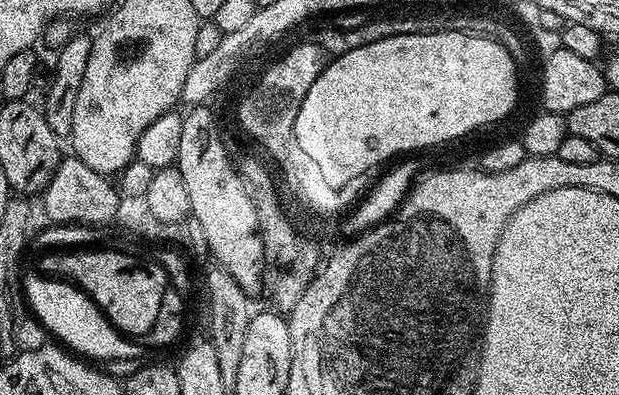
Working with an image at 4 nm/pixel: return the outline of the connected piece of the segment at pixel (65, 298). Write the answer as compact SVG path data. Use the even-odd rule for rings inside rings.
M35 273L23 276L22 290L25 302L28 307L30 305L39 321L71 352L98 361L134 361L140 358L144 351L146 352L141 342L133 341L119 333L102 315L94 301L76 285Z

